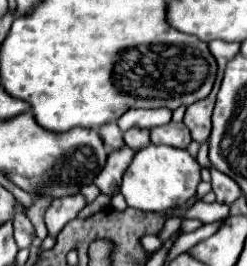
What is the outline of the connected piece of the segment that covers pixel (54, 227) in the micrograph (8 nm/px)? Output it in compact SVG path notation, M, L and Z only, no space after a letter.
M70 195L70 197L60 197L50 203L50 207L44 213L44 223L48 227L50 235L56 235L68 221L76 217L76 213L86 205L82 195Z

